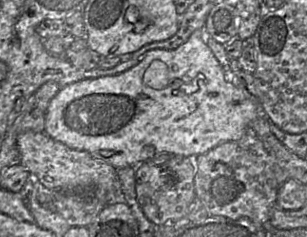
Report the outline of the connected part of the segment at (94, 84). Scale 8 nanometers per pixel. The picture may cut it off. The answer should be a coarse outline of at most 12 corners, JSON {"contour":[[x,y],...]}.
{"contour":[[195,30],[60,88],[44,133],[116,169],[237,141],[260,102]]}

